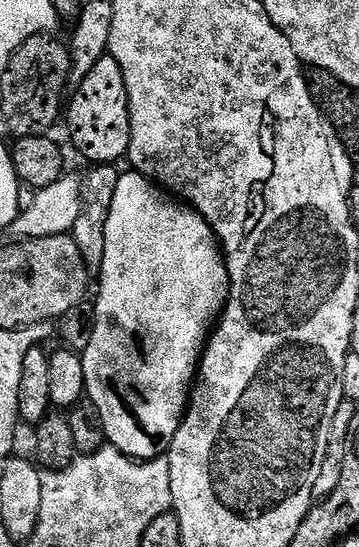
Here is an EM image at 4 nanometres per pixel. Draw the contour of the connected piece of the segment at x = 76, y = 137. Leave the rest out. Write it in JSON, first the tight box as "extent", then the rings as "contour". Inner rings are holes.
{"extent":[67,56,131,164],"contour":[[[108,56],[101,58],[87,76],[83,76],[83,84],[79,84],[67,102],[67,118],[69,114],[69,134],[73,137],[73,146],[89,161],[89,164],[117,164],[128,155],[131,144],[131,120],[129,119],[129,101],[127,100],[127,84],[123,80],[123,68]]]}

